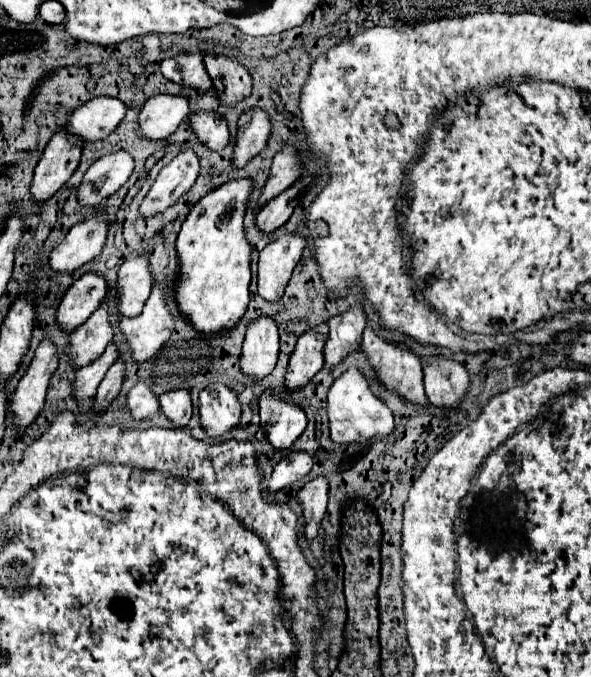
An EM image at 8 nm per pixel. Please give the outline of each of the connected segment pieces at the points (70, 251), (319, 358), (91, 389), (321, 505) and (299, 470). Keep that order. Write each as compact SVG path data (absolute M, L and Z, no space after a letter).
M97 212L97 216L91 216L85 222L75 224L67 232L65 240L57 244L47 256L49 268L59 274L73 274L85 262L101 254L105 236L107 236L107 224L103 212Z
M319 324L317 328L301 336L301 340L297 340L285 372L285 388L289 392L307 386L311 378L323 368L323 346L327 342L327 334L327 324Z
M109 344L105 348L105 352L89 366L81 368L75 372L75 380L73 380L73 396L77 396L77 404L81 412L87 412L93 404L95 392L99 382L103 380L103 376L107 374L109 366L117 360L117 350L115 344Z
M315 478L297 492L297 498L303 504L307 540L313 540L317 536L319 522L327 508L327 492L329 492L329 486L327 486L325 478Z
M291 452L287 458L283 458L273 474L271 474L271 480L267 484L267 492L281 492L281 490L287 490L291 488L295 482L303 480L309 470L313 466L313 460L307 452Z

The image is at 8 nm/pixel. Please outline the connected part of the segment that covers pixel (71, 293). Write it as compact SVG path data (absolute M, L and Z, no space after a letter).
M85 274L73 282L73 286L65 292L55 320L63 332L73 332L81 326L103 302L107 292L105 278L99 274Z

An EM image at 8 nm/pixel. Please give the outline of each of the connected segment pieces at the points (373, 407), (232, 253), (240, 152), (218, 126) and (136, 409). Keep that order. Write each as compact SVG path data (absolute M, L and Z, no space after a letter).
M351 368L333 382L327 398L327 418L331 440L337 444L365 444L369 440L389 436L389 432L393 430L391 410L373 396L367 380L357 368Z
M233 180L217 190L211 190L189 212L177 236L177 284L175 302L183 318L197 332L207 336L233 330L249 304L249 254L251 246L245 240L243 216L251 194L251 180Z
M259 108L241 114L237 122L237 138L231 158L231 164L235 168L245 168L247 162L265 148L271 132L269 128L269 116Z
M201 112L189 116L189 126L193 128L193 134L201 144L205 144L209 150L223 150L229 142L229 128L227 122L215 116L213 112Z
M145 382L135 384L135 388L129 390L127 394L127 410L131 412L133 420L145 420L159 412L159 400L151 392L151 386Z

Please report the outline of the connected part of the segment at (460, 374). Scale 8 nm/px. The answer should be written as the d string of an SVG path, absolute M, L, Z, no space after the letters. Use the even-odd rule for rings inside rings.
M431 358L425 366L425 394L437 408L459 408L469 390L469 374L463 364Z

